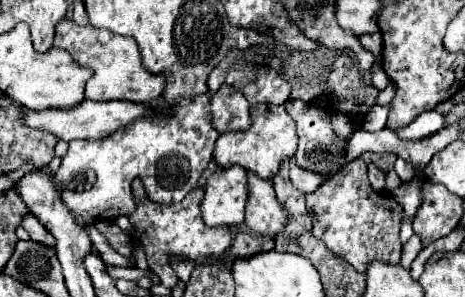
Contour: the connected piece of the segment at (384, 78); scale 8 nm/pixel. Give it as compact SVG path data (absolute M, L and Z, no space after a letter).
M376 57L374 59L374 67L370 69L370 73L372 73L372 85L376 87L376 89L384 89L386 85L388 85L388 81L390 81L390 77L386 75L386 71L382 69L382 65L380 65L380 59Z

